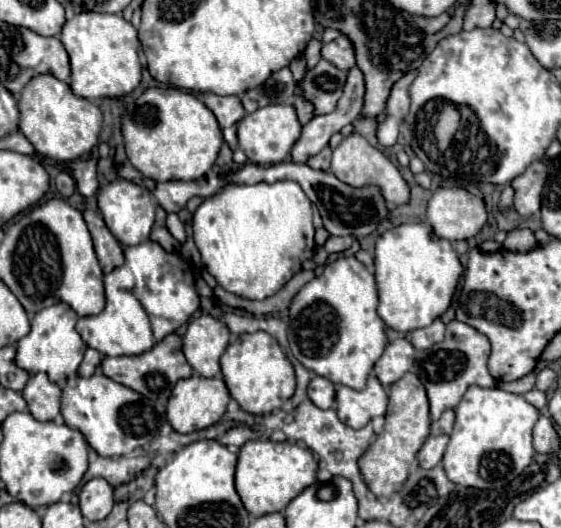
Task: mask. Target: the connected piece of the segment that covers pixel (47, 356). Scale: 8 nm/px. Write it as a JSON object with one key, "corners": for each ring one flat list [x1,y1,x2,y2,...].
{"corners":[[64,302,40,310,32,320,30,332,18,340,16,364,28,374,38,374,38,372,48,374,50,382,62,382,64,378,74,374,86,352,86,344,82,342,80,334,74,330,76,320,78,314,74,314,74,310]]}

